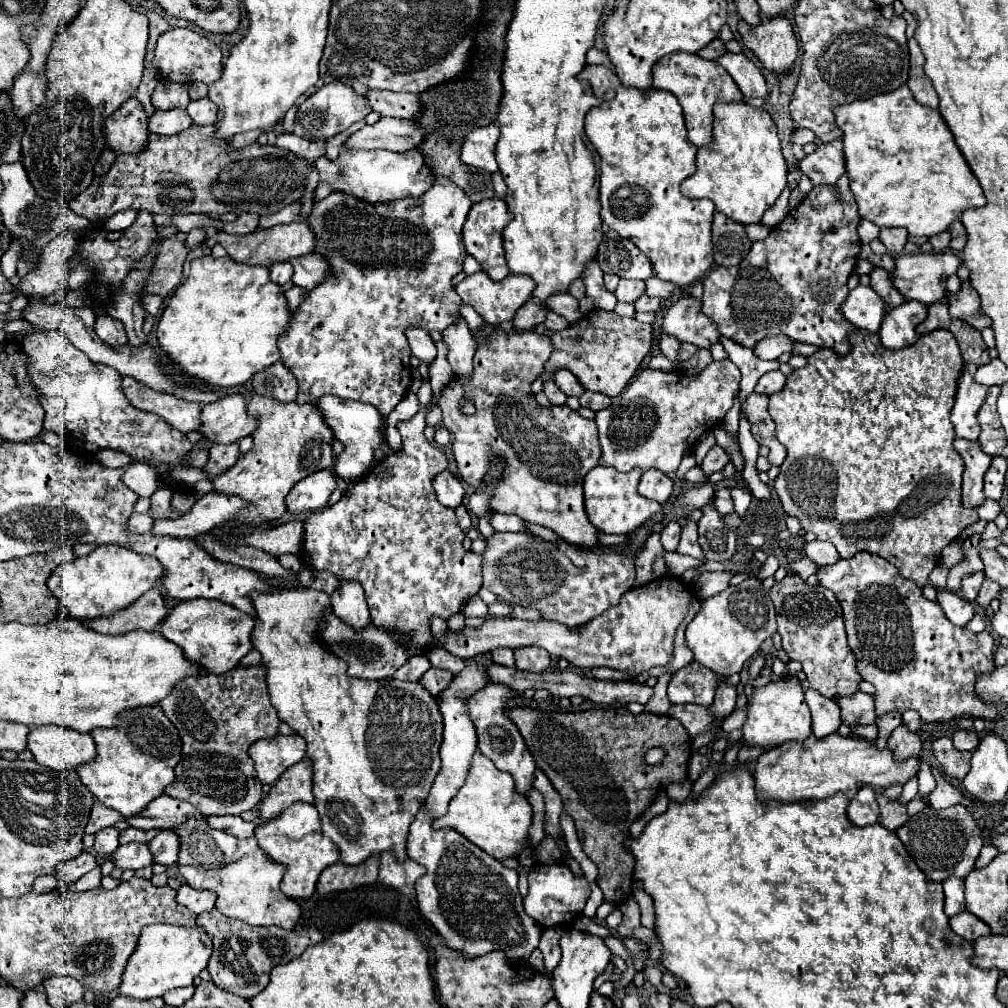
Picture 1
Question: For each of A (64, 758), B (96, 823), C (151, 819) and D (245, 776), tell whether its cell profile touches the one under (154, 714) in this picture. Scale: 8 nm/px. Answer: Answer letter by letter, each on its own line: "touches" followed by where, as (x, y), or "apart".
A: touches (96, 752)
B: touches (111, 808)
C: touches (145, 807)
D: touches (181, 745)

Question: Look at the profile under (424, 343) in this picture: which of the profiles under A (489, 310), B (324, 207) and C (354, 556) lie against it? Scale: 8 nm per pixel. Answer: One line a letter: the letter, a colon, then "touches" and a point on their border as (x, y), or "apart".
A: apart
B: touches (407, 336)
C: touches (431, 363)

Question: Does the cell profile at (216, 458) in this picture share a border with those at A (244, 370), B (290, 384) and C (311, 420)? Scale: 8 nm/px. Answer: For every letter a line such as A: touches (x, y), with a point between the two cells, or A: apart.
A: apart
B: apart
C: touches (228, 468)

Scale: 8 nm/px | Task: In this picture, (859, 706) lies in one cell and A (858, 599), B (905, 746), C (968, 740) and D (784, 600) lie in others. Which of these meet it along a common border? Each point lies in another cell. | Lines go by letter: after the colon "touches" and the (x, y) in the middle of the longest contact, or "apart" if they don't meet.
A: touches (875, 706)
B: apart
C: apart
D: touches (847, 695)

